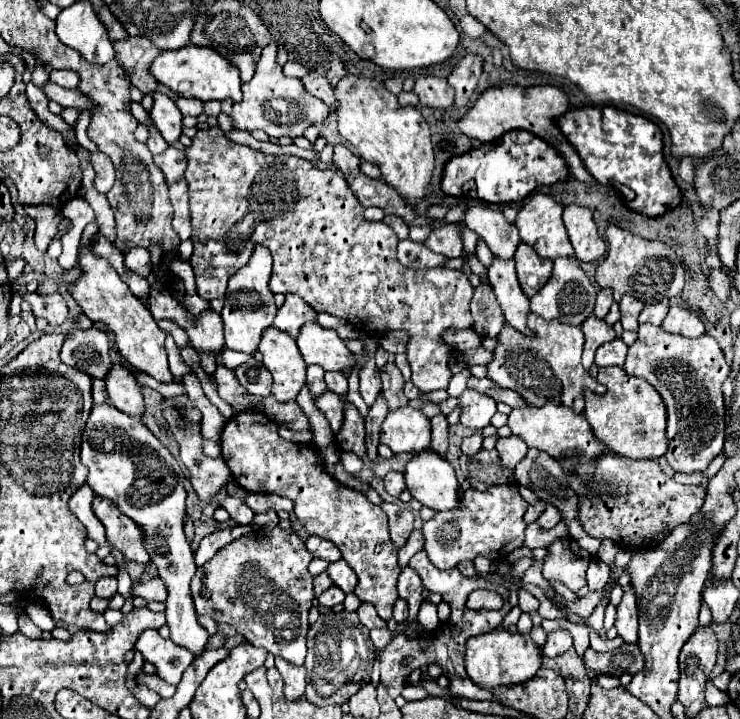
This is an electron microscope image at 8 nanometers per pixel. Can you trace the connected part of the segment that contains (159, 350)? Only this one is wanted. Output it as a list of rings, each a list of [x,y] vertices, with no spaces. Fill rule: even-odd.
[[[89,223],[83,231],[82,238],[78,246],[78,267],[80,267],[80,277],[66,287],[68,293],[74,297],[74,301],[82,307],[84,315],[92,321],[104,323],[114,335],[116,335],[116,347],[122,353],[122,357],[138,371],[152,375],[156,381],[170,383],[172,375],[168,371],[168,361],[166,361],[166,349],[164,349],[164,337],[166,333],[158,327],[156,319],[144,303],[140,303],[128,285],[118,277],[114,267],[110,265],[108,259],[98,257],[94,253],[93,236],[98,232],[96,223]]]

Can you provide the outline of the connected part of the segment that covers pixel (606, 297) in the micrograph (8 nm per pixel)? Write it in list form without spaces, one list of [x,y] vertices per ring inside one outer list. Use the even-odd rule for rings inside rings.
[[[600,289],[598,291],[598,299],[596,299],[596,307],[594,307],[594,315],[598,319],[604,319],[610,311],[610,305],[614,303],[612,299],[612,289]]]

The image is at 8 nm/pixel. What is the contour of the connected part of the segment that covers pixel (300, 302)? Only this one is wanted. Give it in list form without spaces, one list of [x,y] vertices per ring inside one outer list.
[[[286,293],[286,301],[278,309],[274,317],[274,325],[280,331],[286,331],[288,335],[296,337],[300,325],[310,319],[316,319],[316,311],[310,309],[310,305],[302,297],[296,297],[294,293]]]

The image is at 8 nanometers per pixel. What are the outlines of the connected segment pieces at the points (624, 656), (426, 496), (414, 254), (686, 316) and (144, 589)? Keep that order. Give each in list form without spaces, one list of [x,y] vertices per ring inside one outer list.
[[[622,643],[618,649],[610,653],[598,653],[592,647],[588,647],[584,653],[584,665],[592,673],[606,673],[614,677],[620,677],[624,673],[636,675],[644,669],[644,657],[636,645],[628,643]]]
[[[432,449],[414,453],[406,463],[406,487],[414,499],[434,511],[458,507],[458,483],[454,467]]]
[[[404,239],[398,243],[398,261],[410,269],[432,269],[432,267],[440,267],[446,259],[440,257],[438,253],[432,253],[422,243]]]
[[[670,307],[662,327],[668,333],[678,333],[682,337],[692,337],[692,339],[706,333],[700,317],[696,313],[692,313],[690,309],[684,309],[684,307]]]
[[[154,578],[147,582],[134,584],[133,586],[132,595],[134,594],[136,597],[143,597],[148,602],[165,602],[166,600],[167,590],[160,578]]]

